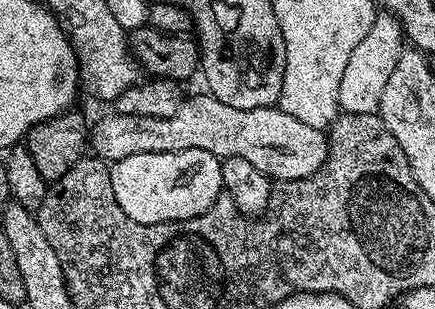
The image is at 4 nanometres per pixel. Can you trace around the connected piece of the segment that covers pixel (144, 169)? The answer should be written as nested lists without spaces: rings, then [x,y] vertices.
[[[186,148],[182,152],[146,152],[125,158],[117,158],[110,166],[110,181],[114,188],[114,196],[130,216],[138,224],[158,224],[159,222],[181,222],[204,214],[210,204],[222,193],[224,181],[222,180],[221,159],[214,157],[210,152],[202,152],[202,148]]]

